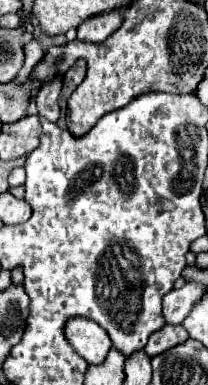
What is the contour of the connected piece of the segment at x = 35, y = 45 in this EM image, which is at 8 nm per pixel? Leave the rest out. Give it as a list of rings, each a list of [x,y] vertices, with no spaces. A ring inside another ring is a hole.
[[[35,39],[30,41],[26,45],[26,61],[24,61],[24,67],[20,69],[20,73],[16,75],[16,79],[24,79],[32,71],[32,67],[42,59],[42,55],[44,55],[42,45]]]

